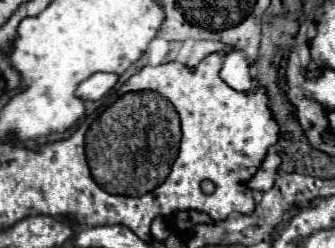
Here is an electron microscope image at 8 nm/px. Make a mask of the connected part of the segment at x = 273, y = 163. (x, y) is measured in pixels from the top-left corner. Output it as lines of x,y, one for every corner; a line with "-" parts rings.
267,154
265,160
263,160
263,164
259,166
257,174
249,180
247,186
249,186
251,190
259,190
259,192
267,192
267,190
271,190
279,166
281,166
281,158
279,158
277,154

